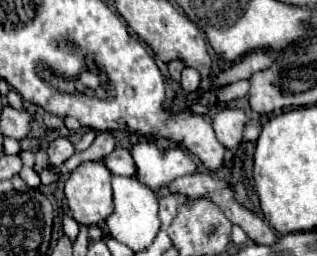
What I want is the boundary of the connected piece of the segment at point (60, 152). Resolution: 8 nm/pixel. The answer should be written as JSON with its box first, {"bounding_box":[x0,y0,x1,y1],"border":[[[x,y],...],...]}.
{"bounding_box":[47,137,73,167],"border":[[[65,137],[55,139],[55,141],[49,145],[47,155],[49,155],[49,165],[61,167],[61,165],[73,155],[73,145],[71,145],[71,141],[65,139]]]}

